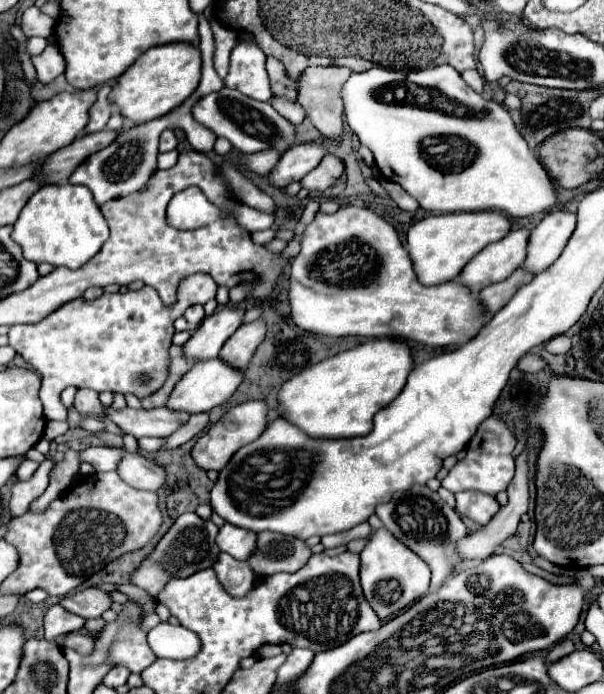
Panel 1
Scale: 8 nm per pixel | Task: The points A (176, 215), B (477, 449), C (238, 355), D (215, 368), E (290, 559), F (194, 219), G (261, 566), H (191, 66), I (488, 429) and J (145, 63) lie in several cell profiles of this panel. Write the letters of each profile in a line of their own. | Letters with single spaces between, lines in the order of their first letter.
A F
B I
C
D
E G
H J

